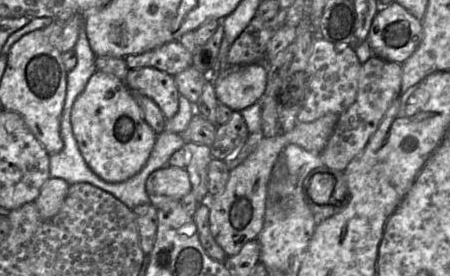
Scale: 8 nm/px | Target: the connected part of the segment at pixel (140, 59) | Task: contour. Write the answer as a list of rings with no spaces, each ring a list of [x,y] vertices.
[[[177,40],[141,54],[128,55],[124,59],[129,69],[155,68],[171,76],[192,66],[192,53]]]

